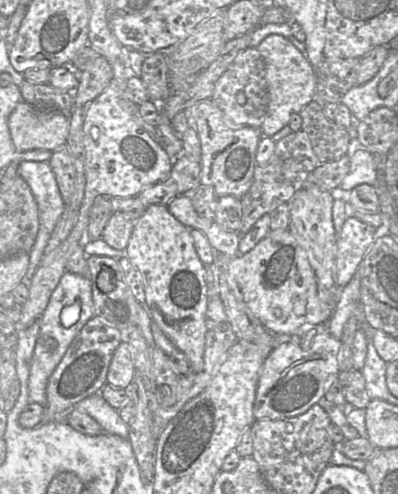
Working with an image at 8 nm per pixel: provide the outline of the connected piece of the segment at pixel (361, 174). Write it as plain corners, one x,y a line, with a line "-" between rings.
356,138
350,140
346,154
350,157
350,169
340,184
342,189
331,190
334,200
343,199
345,202
349,202
349,192
360,184
371,185
376,193
380,189
374,155
365,149
356,150
356,143
358,143

